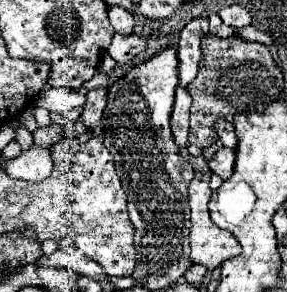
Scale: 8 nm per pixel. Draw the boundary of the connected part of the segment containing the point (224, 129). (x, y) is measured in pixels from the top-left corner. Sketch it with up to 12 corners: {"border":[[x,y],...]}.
{"border":[[218,120],[214,128],[224,146],[236,148],[238,136],[230,122]]}

